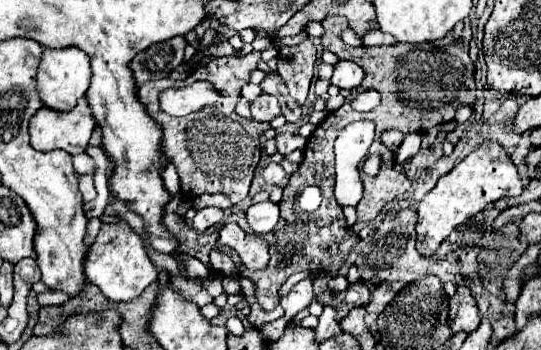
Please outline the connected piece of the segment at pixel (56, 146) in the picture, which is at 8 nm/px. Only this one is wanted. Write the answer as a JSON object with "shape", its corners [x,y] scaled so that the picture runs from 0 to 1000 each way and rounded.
{"shape":[[[155,280],[122,326],[74,309],[55,343],[55,411],[74,434],[122,429],[137,446],[159,429],[174,360],[177,349]]]}

